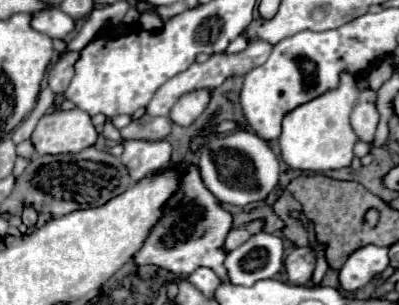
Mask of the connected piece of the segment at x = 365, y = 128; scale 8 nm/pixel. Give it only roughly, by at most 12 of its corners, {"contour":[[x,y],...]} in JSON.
{"contour":[[361,90],[351,112],[357,138],[373,142],[379,112],[377,94]]}

